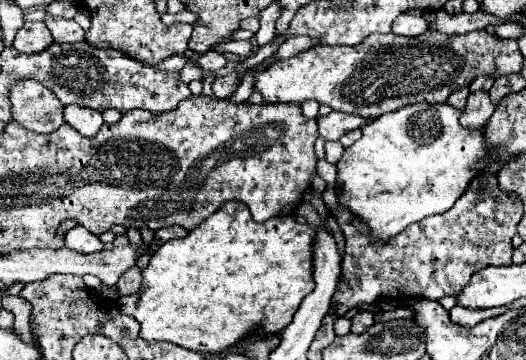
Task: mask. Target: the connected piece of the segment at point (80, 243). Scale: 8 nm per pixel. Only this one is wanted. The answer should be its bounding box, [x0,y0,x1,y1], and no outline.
[65,226,105,254]

